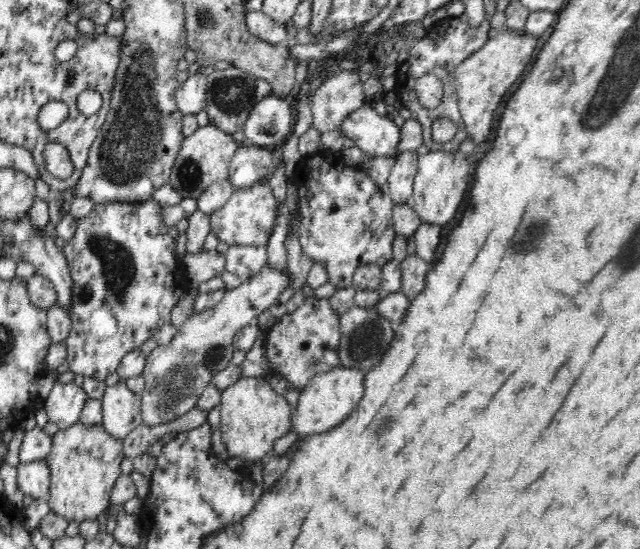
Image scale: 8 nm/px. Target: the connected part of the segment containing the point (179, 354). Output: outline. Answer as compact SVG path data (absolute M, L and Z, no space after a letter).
M264 265L257 275L245 279L236 288L226 290L218 304L186 319L166 347L158 345L147 356L143 368L145 389L140 393L142 422L150 426L160 425L196 407L199 396L211 384L213 374L232 364L232 354L236 350L234 335L246 325L255 323L257 316L272 304L278 303L280 294L291 285L291 281L288 271Z

